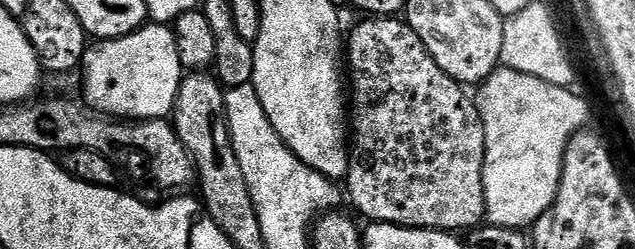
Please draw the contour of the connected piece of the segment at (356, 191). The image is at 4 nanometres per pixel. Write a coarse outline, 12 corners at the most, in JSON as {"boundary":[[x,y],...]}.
{"boundary":[[397,16],[347,38],[370,223],[486,221],[476,101]]}

